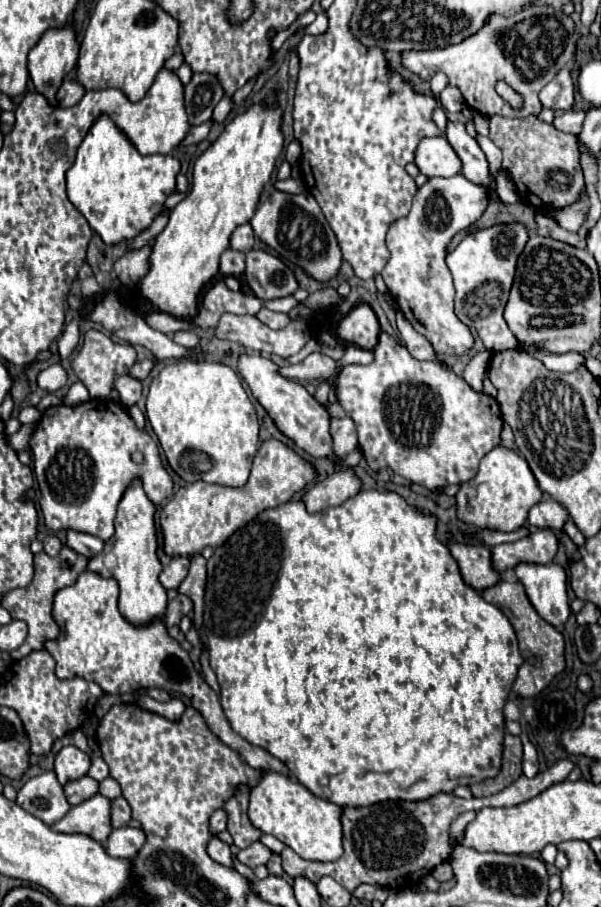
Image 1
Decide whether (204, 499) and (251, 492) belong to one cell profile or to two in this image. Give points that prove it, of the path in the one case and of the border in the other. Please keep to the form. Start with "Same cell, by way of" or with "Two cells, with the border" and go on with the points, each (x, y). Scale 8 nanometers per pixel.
Same cell, by way of (204, 503), (208, 509)

